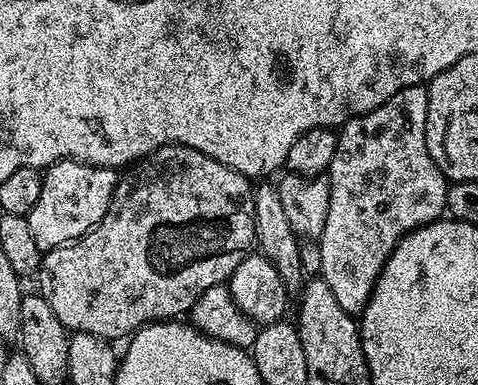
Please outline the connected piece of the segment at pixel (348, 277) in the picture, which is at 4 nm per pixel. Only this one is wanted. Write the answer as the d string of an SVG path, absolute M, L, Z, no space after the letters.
M425 86L405 87L396 92L384 105L372 109L366 115L358 115L354 119L347 119L338 131L338 144L336 145L336 157L332 157L328 178L330 181L330 200L328 201L328 221L324 221L324 229L321 235L317 236L318 243L318 263L322 266L320 277L332 289L333 296L336 297L340 309L344 309L348 314L358 317L362 310L368 305L370 295L374 291L376 281L384 269L390 254L396 249L396 245L410 231L415 231L418 227L423 227L426 223L433 223L435 219L443 218L446 211L446 189L448 180L446 174L432 161L428 153L426 144L426 122L428 121L428 90Z

